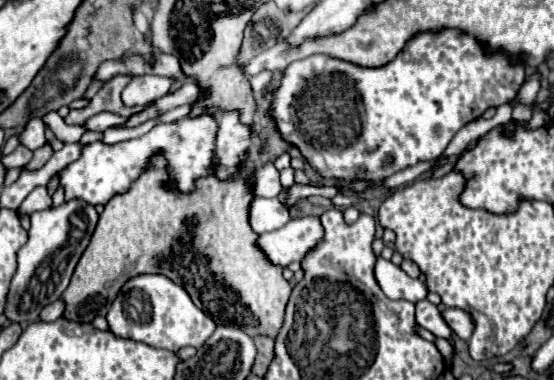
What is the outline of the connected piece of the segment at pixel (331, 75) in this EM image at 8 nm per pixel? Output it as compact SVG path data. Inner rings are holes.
M440 31L436 35L432 33L424 33L424 35L416 35L408 41L408 47L404 47L404 51L388 65L384 67L378 67L378 69L364 69L364 67L352 67L352 63L344 63L340 59L332 59L330 55L310 55L306 59L300 59L300 61L294 61L290 63L286 69L284 69L284 83L280 83L280 87L276 89L276 95L274 95L274 107L272 107L272 115L276 117L276 123L278 123L278 129L282 133L282 137L286 141L290 141L292 145L296 145L302 153L302 157L324 177L324 179L332 179L332 177L338 177L338 179L386 179L390 177L392 173L400 171L400 169L406 169L410 165L416 165L418 161L430 161L430 159L436 159L442 155L442 151L446 149L446 145L450 143L450 139L458 133L458 129L462 129L466 123L478 119L488 107L498 107L502 103L508 103L508 101L514 101L520 87L524 83L524 63L516 63L512 65L508 57L504 57L502 53L484 53L482 45L476 43L476 39L460 33L460 31ZM392 157L392 163L388 163L386 159Z

